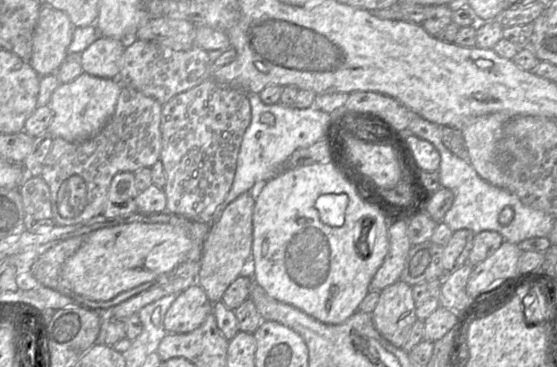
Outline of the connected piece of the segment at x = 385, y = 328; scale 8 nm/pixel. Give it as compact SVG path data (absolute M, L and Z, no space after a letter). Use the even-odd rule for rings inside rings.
M398 280L381 290L371 316L377 332L393 346L402 348L417 320L412 286Z

